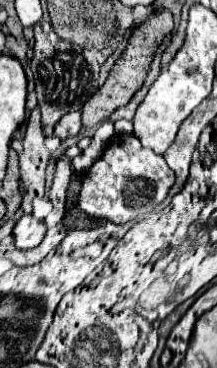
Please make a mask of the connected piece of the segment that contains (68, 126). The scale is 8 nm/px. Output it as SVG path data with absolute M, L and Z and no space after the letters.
M80 110L62 116L62 120L58 120L58 124L56 124L56 128L54 128L54 134L56 134L60 140L78 136L78 132L80 132L80 128L82 128L80 118L82 118L82 112L80 112Z

